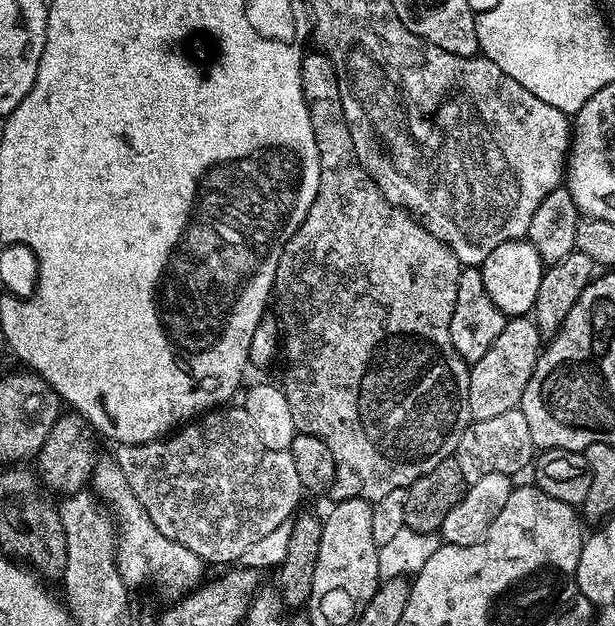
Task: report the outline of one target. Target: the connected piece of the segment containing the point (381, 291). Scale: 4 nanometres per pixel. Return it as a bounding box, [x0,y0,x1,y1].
[272,49,469,501]

